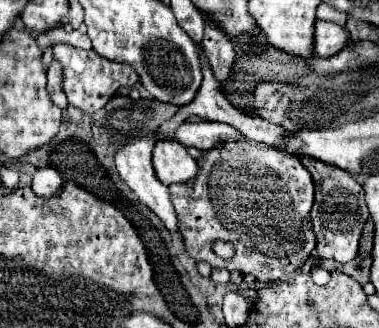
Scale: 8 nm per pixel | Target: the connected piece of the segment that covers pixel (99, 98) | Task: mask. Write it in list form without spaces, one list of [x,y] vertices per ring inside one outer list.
[[[56,43],[52,51],[54,51],[54,61],[58,61],[62,67],[62,87],[68,97],[68,103],[88,115],[102,109],[120,87],[134,87],[138,81],[138,73],[134,73],[130,65],[108,61],[104,57],[98,57],[94,51],[76,49],[66,43]]]

